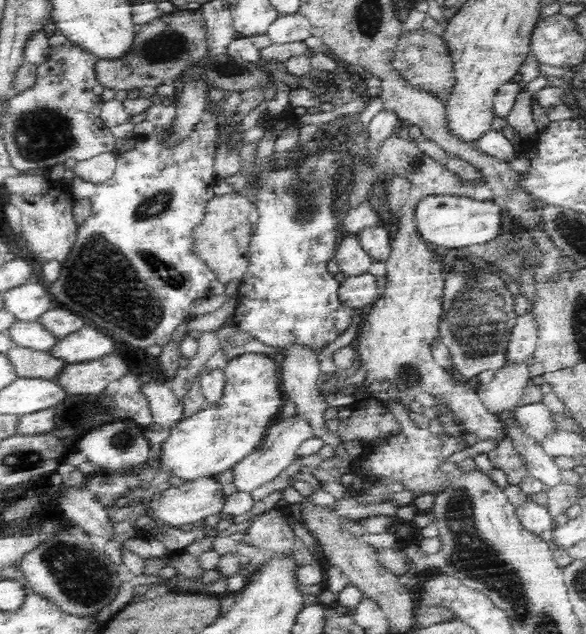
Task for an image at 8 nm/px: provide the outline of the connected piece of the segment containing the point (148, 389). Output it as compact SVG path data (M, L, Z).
M148 381L142 390L148 398L153 423L172 430L185 418L184 404L171 388L170 381L165 383Z

